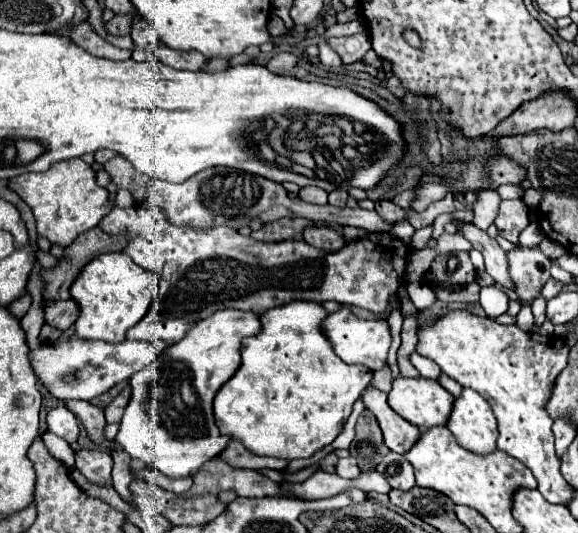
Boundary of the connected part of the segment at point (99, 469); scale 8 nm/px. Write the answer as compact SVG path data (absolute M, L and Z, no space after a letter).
M81 450L75 454L77 460L77 470L93 484L99 486L113 486L111 480L111 468L113 468L113 458L109 452L101 450Z

